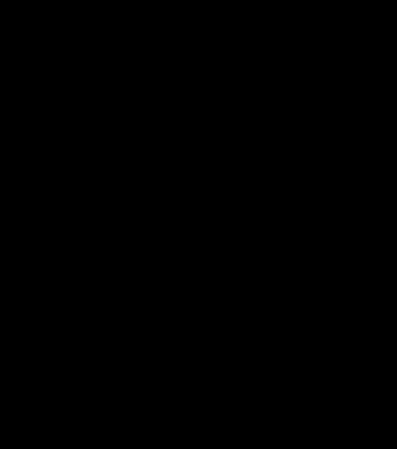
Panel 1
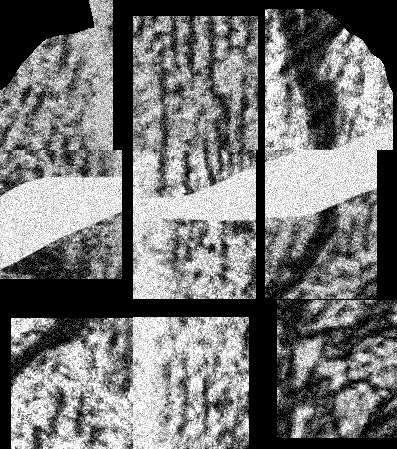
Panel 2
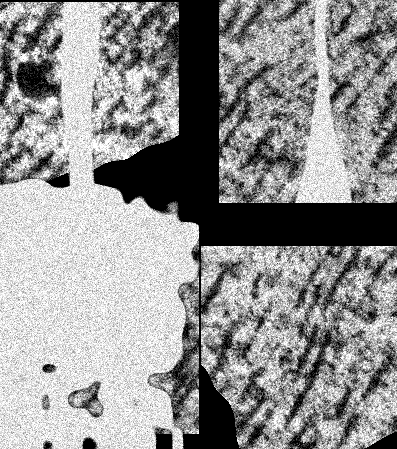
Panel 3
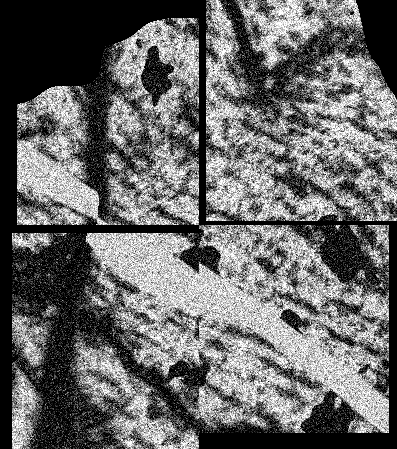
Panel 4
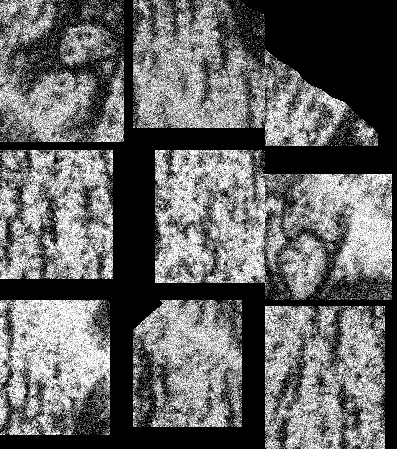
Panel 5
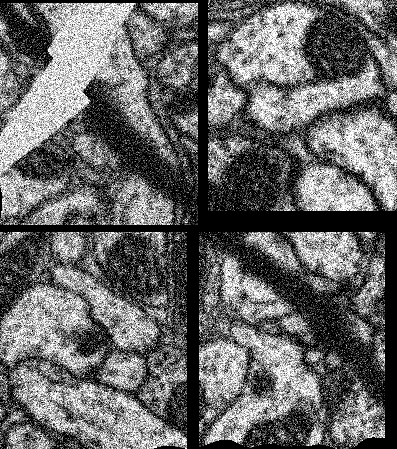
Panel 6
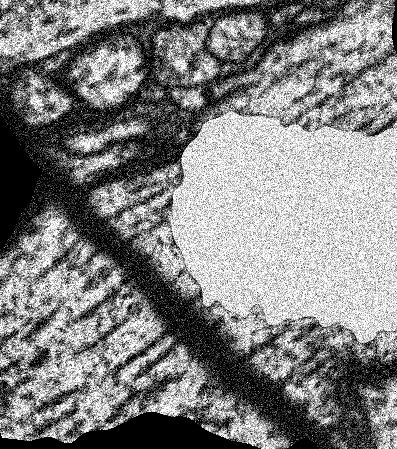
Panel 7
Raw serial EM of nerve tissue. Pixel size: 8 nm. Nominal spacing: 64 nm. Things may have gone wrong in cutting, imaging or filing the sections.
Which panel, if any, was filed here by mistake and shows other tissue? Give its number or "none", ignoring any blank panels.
6

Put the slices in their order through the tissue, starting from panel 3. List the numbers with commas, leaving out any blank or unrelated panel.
3, 7, 5, 4, 2

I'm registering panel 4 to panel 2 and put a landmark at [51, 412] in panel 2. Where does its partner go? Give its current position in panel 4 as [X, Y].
[191, 42]

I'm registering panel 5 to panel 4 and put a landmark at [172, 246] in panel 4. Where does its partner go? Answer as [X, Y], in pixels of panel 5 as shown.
[12, 414]

